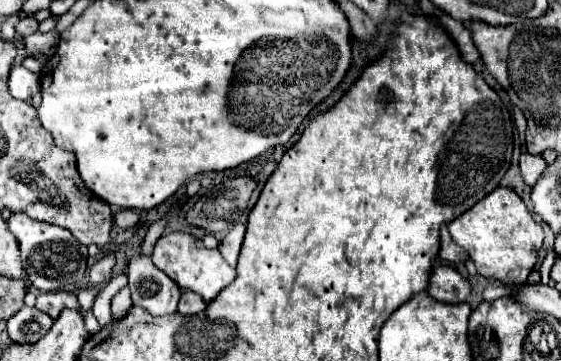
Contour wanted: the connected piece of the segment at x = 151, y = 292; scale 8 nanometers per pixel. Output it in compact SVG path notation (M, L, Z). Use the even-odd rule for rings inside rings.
M134 255L128 261L128 285L134 305L144 307L152 315L176 313L180 301L180 289L170 277L166 277L150 257Z

